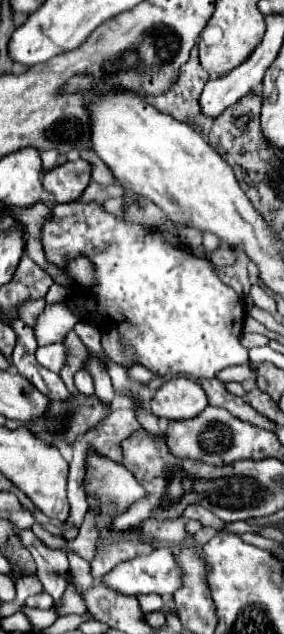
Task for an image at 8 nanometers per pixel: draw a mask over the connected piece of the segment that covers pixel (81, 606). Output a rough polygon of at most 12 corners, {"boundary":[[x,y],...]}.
{"boundary":[[71,589],[53,605],[57,615],[83,615],[87,613],[85,601]]}

